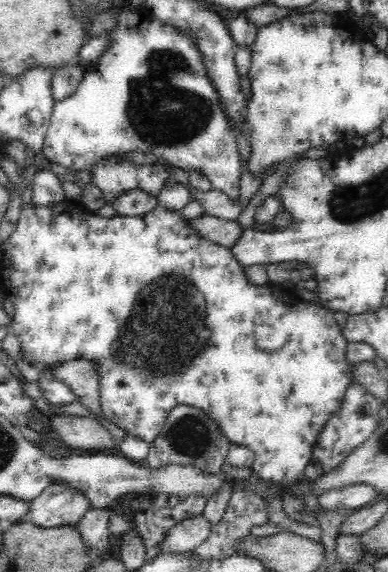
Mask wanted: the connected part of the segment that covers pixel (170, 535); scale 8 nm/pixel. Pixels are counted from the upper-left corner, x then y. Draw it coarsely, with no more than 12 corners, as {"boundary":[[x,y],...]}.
{"boundary":[[203,515],[165,531],[159,554],[193,551],[208,539]]}

